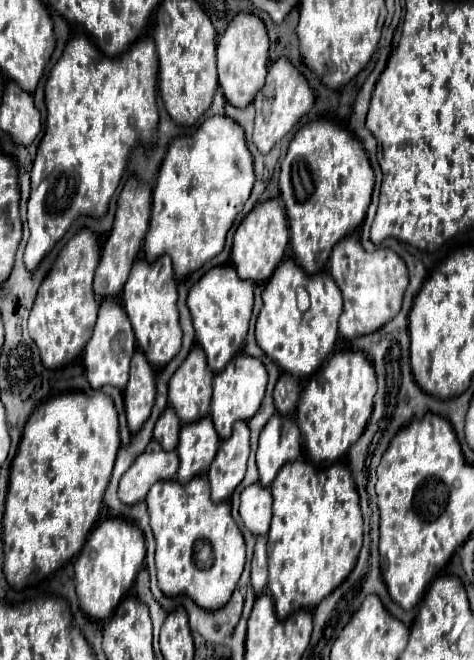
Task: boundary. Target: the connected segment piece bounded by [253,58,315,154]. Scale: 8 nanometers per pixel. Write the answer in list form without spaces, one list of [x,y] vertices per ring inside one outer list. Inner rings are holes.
[[[279,58],[277,62],[273,62],[269,66],[269,74],[267,74],[267,82],[261,90],[261,94],[255,96],[255,130],[253,130],[253,142],[255,146],[267,154],[315,104],[315,96],[313,90],[309,88],[307,80],[285,60]]]

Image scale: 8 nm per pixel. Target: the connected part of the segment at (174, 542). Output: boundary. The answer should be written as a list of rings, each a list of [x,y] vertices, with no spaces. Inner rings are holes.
[[[195,476],[181,486],[177,480],[155,482],[145,498],[157,550],[157,582],[165,596],[189,596],[203,610],[227,604],[245,568],[245,540],[237,528],[229,502],[211,502],[209,482]]]

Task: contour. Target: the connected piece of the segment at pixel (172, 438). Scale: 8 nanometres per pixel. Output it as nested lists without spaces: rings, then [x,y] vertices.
[[[167,408],[167,410],[161,414],[161,418],[159,418],[157,426],[155,426],[153,436],[155,436],[155,440],[163,446],[163,450],[175,450],[175,448],[177,448],[179,430],[181,430],[181,422],[179,422],[175,410]]]

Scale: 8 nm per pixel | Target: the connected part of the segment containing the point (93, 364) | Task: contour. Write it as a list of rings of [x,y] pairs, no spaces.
[[[109,298],[99,306],[99,318],[95,324],[95,332],[85,348],[83,360],[85,360],[87,380],[89,380],[91,388],[115,386],[119,390],[125,390],[127,380],[129,380],[129,362],[131,362],[133,354],[135,354],[135,336],[131,330],[131,322],[129,322],[123,306],[117,300]]]

